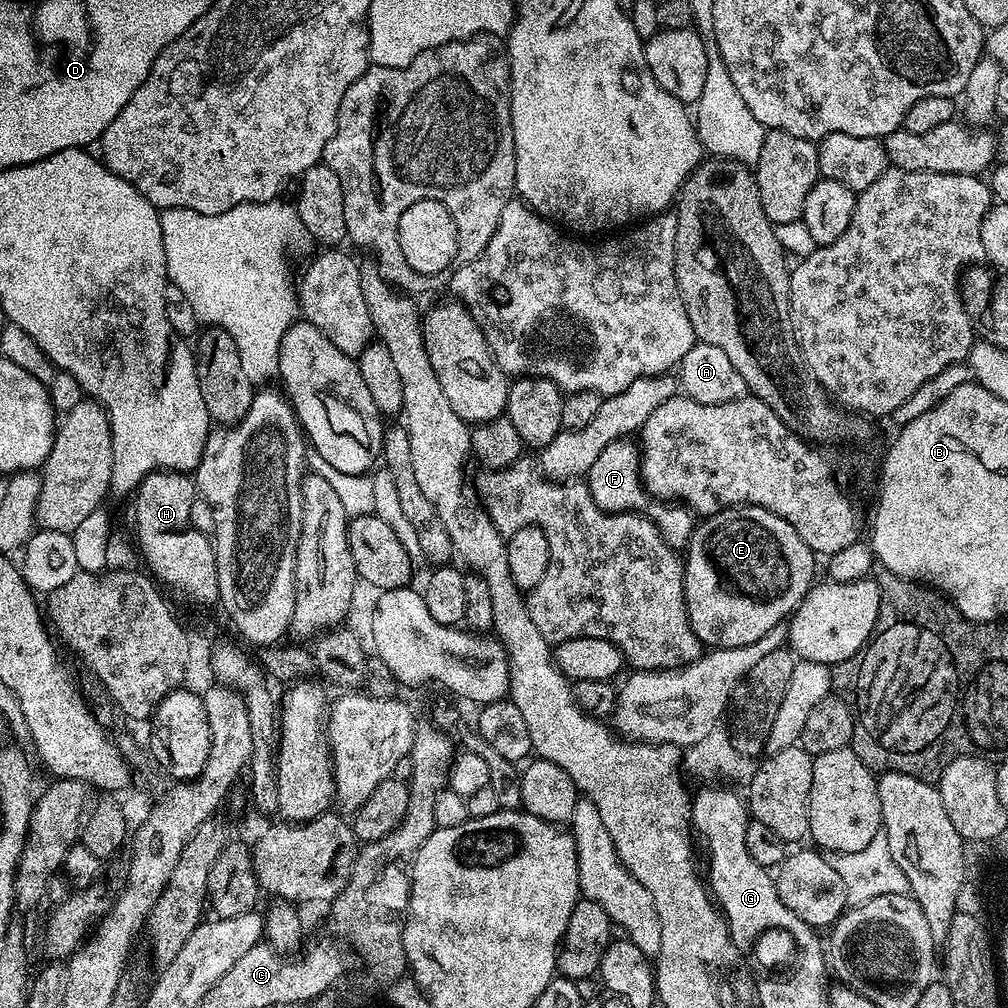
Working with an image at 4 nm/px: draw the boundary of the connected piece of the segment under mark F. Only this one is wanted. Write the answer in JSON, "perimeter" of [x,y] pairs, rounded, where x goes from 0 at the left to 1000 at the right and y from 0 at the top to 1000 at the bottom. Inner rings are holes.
{"perimeter":[[[630,436],[605,438],[605,442],[593,450],[589,462],[585,462],[581,469],[581,479],[589,498],[599,508],[628,508],[639,512],[649,518],[649,522],[653,522],[653,530],[667,545],[682,545],[688,523],[688,509],[686,504],[681,504],[674,498],[652,496],[639,484],[639,479],[635,476],[635,445]]]}

